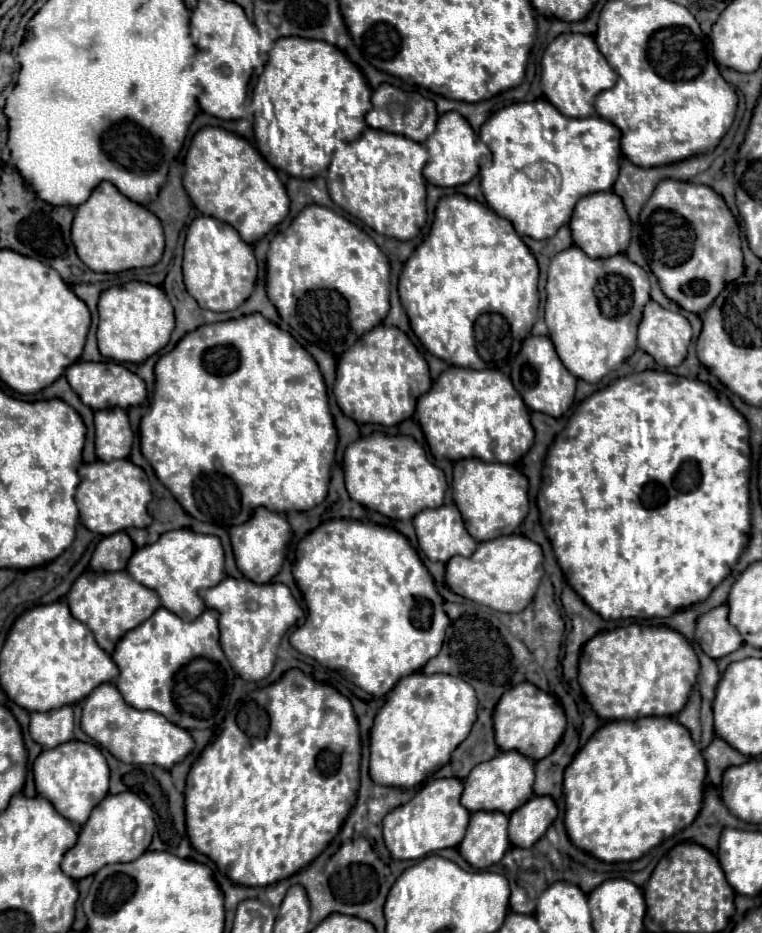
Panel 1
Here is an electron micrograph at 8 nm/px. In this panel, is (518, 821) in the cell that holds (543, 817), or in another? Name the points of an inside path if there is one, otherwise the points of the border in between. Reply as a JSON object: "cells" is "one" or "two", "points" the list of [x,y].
{"cells":"one","points":[[527,812]]}

